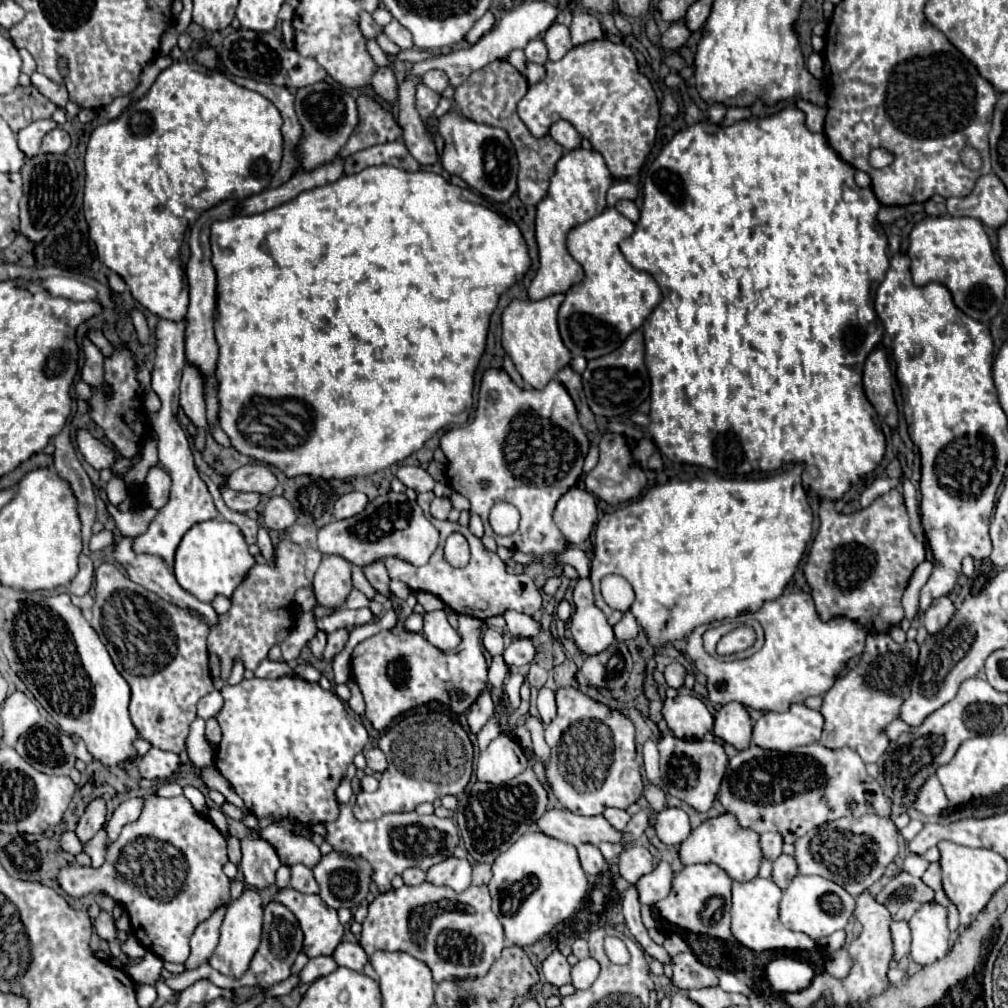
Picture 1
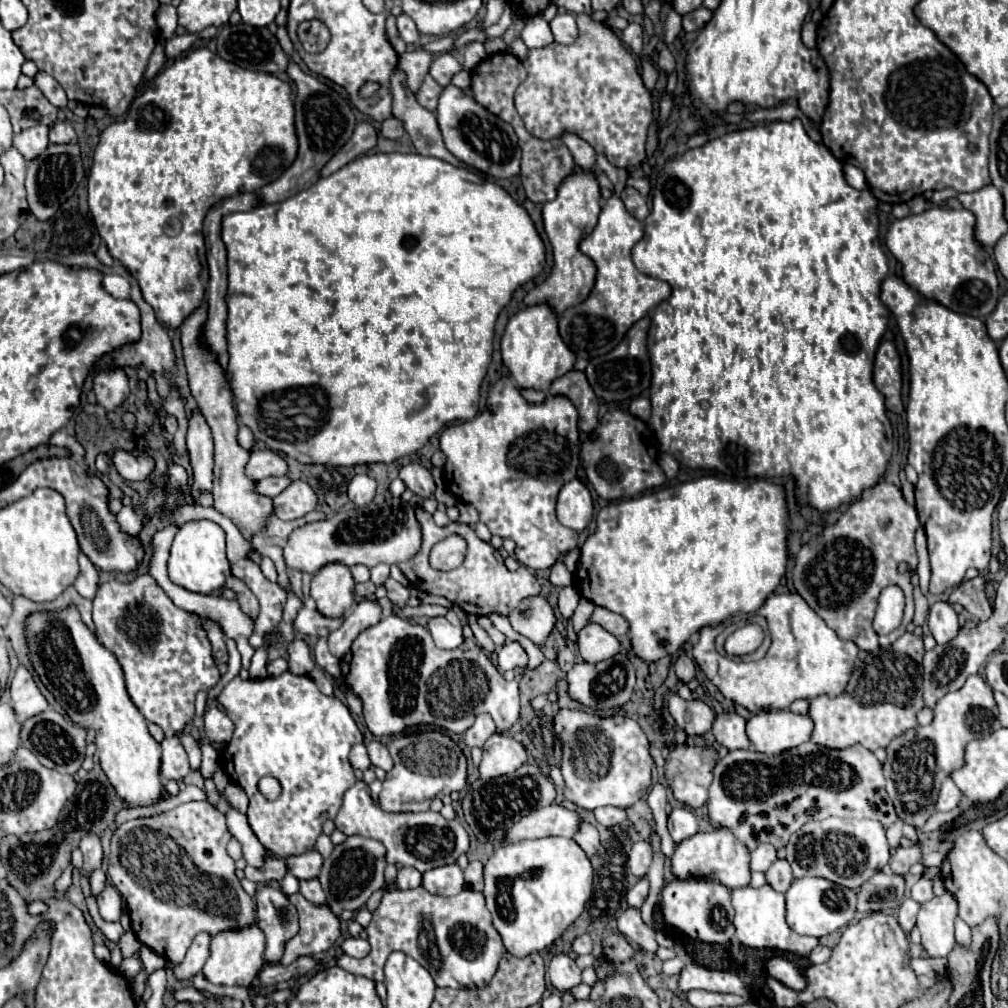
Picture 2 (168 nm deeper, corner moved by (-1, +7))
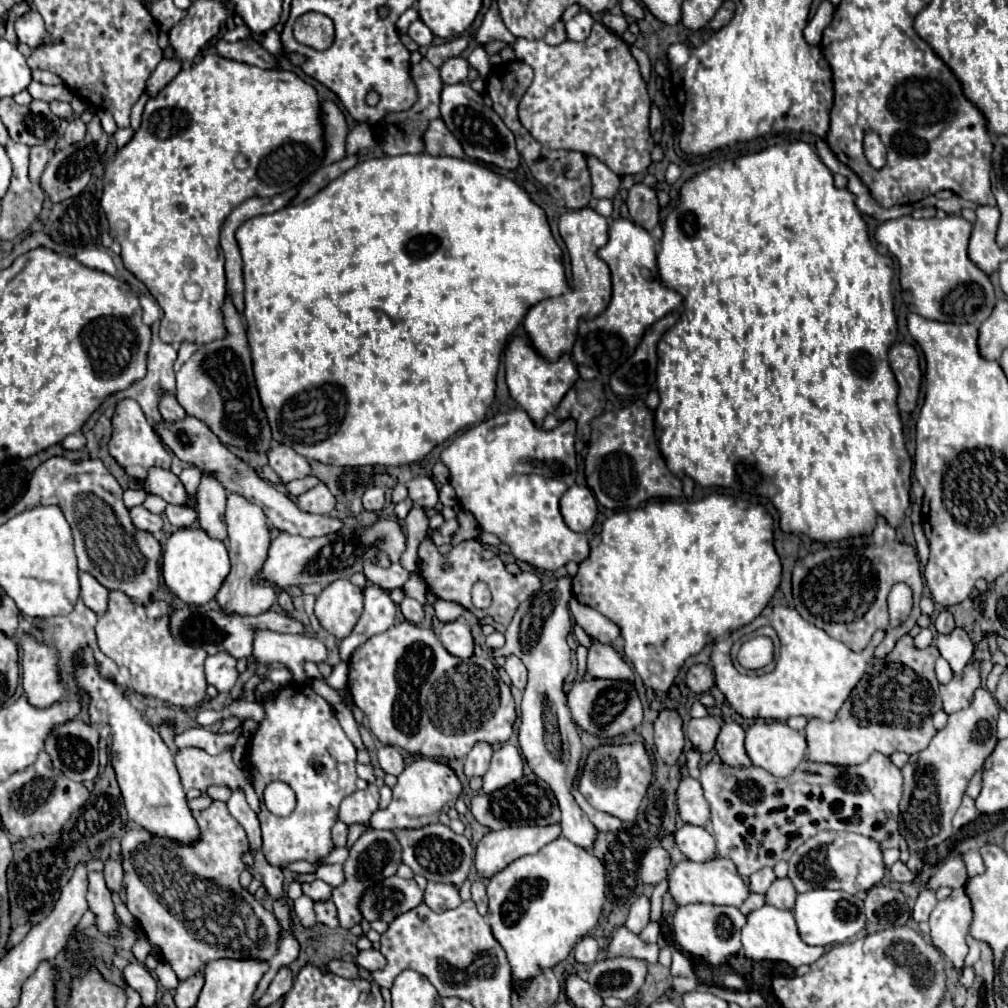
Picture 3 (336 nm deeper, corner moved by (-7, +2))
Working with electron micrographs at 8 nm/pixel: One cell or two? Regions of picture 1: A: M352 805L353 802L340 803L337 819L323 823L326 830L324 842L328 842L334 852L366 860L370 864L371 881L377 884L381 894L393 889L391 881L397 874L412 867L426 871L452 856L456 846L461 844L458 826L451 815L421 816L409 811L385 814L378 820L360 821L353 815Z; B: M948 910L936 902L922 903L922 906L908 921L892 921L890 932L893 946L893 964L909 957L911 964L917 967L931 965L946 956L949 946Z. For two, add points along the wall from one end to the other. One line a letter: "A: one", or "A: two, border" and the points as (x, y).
A: one
B: two, border (908, 921), (907, 925), (910, 933), (909, 956)

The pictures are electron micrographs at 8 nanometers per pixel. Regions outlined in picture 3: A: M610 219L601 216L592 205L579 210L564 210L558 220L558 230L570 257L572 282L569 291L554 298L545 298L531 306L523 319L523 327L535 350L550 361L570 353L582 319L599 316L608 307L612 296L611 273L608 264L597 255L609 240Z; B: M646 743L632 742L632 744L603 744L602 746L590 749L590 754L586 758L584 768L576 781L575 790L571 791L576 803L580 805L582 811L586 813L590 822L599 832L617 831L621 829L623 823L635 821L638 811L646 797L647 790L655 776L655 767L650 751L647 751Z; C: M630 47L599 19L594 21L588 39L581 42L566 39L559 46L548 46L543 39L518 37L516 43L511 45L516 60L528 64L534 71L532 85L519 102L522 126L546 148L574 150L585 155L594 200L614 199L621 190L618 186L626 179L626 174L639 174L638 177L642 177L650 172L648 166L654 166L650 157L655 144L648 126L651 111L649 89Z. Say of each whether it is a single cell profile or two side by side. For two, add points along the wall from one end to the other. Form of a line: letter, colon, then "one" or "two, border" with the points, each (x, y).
A: one
B: two, border (575, 788), (596, 809), (615, 815), (623, 822)
C: two, border (585, 155), (594, 155), (622, 179)

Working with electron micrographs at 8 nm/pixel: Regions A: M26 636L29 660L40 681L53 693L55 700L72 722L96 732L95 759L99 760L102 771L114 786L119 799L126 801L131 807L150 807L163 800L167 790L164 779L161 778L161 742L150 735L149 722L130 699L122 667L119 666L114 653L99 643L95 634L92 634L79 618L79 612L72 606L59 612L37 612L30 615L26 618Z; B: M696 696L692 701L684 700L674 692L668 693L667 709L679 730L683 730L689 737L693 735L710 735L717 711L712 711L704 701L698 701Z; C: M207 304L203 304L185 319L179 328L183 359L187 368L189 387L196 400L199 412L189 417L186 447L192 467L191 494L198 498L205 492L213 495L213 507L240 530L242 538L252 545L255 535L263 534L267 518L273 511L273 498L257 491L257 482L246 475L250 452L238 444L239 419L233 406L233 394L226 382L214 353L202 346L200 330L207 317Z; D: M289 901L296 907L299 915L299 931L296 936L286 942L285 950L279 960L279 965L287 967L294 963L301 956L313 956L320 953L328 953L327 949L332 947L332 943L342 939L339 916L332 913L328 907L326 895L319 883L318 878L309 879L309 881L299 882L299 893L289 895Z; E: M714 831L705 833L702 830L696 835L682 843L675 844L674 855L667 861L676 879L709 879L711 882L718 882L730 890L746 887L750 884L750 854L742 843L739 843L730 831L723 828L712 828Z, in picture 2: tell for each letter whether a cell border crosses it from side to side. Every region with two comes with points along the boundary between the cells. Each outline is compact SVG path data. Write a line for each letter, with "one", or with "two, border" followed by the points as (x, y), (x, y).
A: one
B: one
C: two, border (200, 411), (212, 435), (214, 462), (211, 492)
D: two, border (299, 893), (315, 905), (326, 904)
E: one

